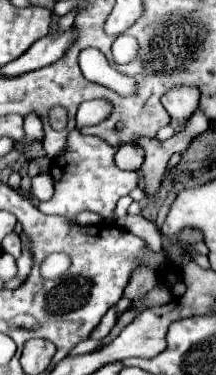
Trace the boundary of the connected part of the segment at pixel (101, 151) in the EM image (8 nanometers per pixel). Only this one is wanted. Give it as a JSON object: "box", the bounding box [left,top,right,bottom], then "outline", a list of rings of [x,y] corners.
{"box":[39,130,139,220],"outline":[[[79,130],[69,134],[67,150],[53,158],[51,162],[51,176],[55,180],[55,194],[51,200],[41,202],[39,210],[43,214],[61,214],[65,218],[75,220],[75,216],[83,210],[95,212],[103,216],[105,220],[113,218],[115,204],[121,196],[129,194],[135,186],[139,186],[139,174],[137,172],[123,172],[115,166],[113,156],[117,148],[109,146],[105,140],[97,136],[83,136]]]}

